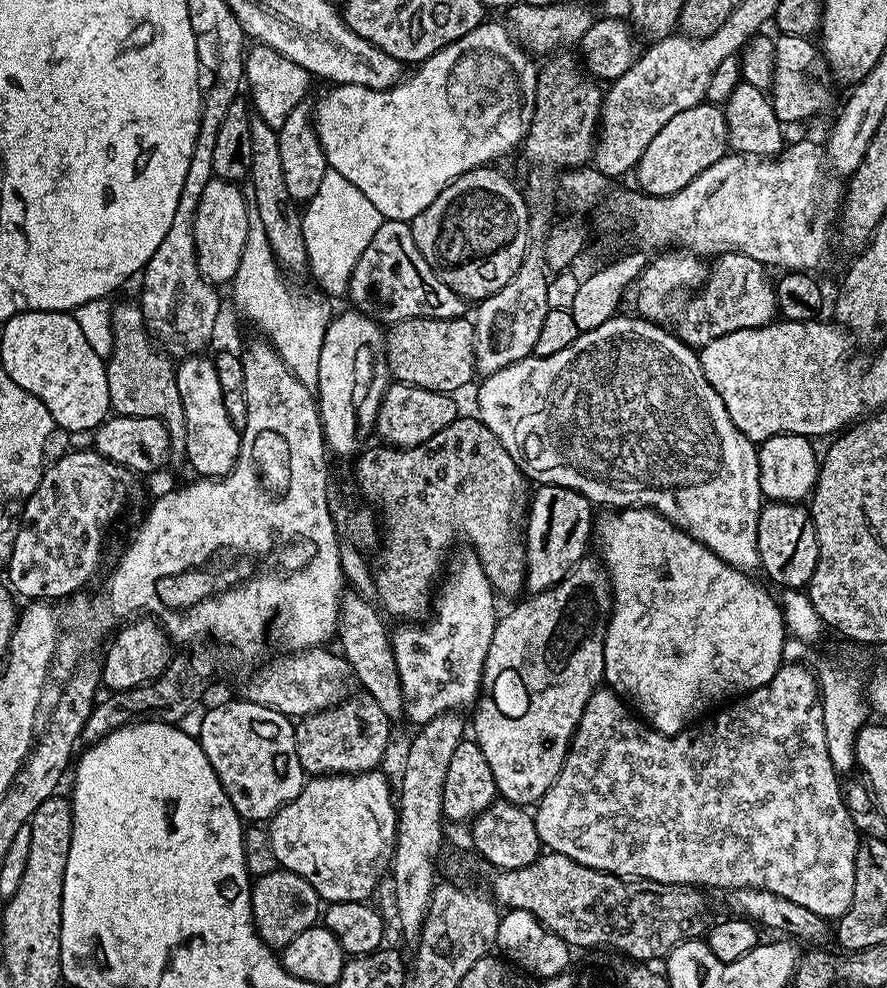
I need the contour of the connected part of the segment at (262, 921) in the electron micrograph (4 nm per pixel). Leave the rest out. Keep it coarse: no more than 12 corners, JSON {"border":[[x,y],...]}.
{"border":[[285,868],[252,880],[252,917],[273,950],[317,927],[321,898]]}

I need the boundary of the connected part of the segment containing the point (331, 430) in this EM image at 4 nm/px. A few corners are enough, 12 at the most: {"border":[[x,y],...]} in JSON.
{"border":[[336,312],[315,392],[325,445],[355,457],[390,383],[385,329]]}

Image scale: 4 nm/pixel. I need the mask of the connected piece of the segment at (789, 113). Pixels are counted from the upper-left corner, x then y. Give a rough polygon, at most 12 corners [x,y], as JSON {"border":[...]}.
{"border":[[806,36],[775,37],[770,99],[791,126],[826,111],[834,77]]}

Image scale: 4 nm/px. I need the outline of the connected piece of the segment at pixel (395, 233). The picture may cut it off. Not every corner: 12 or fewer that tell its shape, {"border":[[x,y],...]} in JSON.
{"border":[[384,220],[347,295],[381,321],[459,320],[411,223]]}

